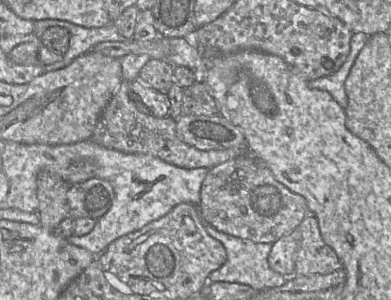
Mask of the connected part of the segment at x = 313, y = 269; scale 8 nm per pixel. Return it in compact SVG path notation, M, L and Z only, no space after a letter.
M315 216L305 217L299 230L302 243L296 257L296 275L329 274L343 268L334 250L324 243Z

